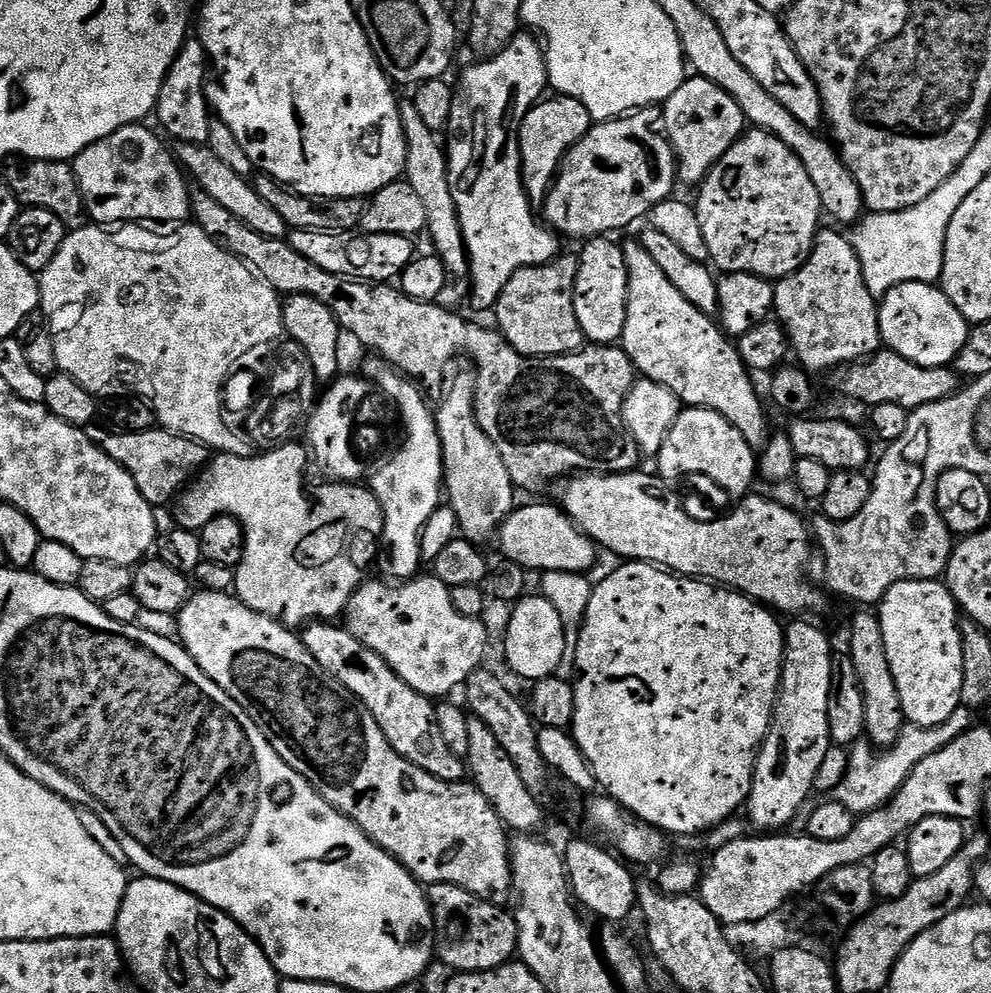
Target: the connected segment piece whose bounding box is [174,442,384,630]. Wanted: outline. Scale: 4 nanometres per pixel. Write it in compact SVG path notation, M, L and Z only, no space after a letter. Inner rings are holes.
M289 442L260 454L264 456L256 454L251 458L246 456L229 456L227 454L217 455L215 459L211 461L210 467L207 470L201 471L199 475L181 491L174 504L176 522L181 528L199 530L206 526L206 522L210 522L219 516L232 516L243 526L244 557L240 565L234 570L236 574L234 595L236 599L241 600L250 610L254 610L263 616L268 616L272 620L279 620L285 628L291 628L293 630L303 629L313 622L332 622L337 619L335 616L343 617L345 615L347 606L350 601L352 601L353 594L358 591L360 585L365 583L366 580L366 575L364 576L363 570L356 565L356 544L352 539L354 539L355 536L376 536L376 538L380 538L383 537L384 534L382 506L378 502L376 495L367 487L356 488L360 486L355 486L350 482L328 482L325 488L320 488L317 492L308 492L308 484L304 481L304 471L308 468L308 460L310 464L310 452L303 443L300 444Z

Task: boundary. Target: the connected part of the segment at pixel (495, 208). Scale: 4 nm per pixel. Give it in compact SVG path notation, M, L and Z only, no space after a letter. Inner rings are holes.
M517 34L499 55L485 62L476 62L473 68L461 74L460 85L457 83L454 88L450 122L446 129L450 194L454 194L462 238L468 248L472 300L478 307L488 310L495 309L506 282L518 270L549 264L562 252L557 233L541 223L537 213L536 216L532 213L534 204L528 198L520 173L520 124L549 87L545 49L535 35L524 35Z

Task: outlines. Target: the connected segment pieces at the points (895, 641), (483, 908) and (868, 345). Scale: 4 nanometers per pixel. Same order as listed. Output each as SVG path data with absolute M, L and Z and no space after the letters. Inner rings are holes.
M907 580L890 586L878 605L882 626L882 638L886 642L886 662L894 674L898 686L898 698L902 698L902 710L909 725L931 729L946 722L961 707L960 691L963 680L963 638L960 635L961 617L956 599L947 583L940 580Z
M433 884L426 895L436 923L439 963L441 960L446 967L453 968L453 973L489 972L517 955L518 926L507 907L486 902L456 884Z
M827 230L817 232L816 245L812 248L812 253L808 256L808 261L804 263L793 276L787 276L785 280L779 281L779 283L775 285L775 289L775 319L784 325L784 331L787 332L790 341L791 351L794 353L794 356L797 356L797 358L801 360L797 361L799 361L809 373L817 374L816 372L824 372L827 368L838 367L837 369L839 369L841 366L847 366L853 362L859 362L881 351L882 341L880 338L880 313L878 311L878 300L877 297L870 294L870 290L862 278L862 266L858 262L858 254L853 250L851 239L849 239L845 233L843 236L840 232L827 232Z

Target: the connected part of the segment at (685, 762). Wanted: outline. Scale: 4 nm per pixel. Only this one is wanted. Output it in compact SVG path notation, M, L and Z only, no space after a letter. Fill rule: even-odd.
M624 562L621 565L601 584L597 583L593 587L590 606L584 615L577 646L574 718L570 735L592 767L597 785L628 809L637 820L653 824L665 834L673 832L676 836L692 836L695 832L704 832L707 828L730 819L739 808L741 811L748 803L756 757L772 727L772 709L776 707L780 691L785 629L782 624L780 628L779 622L775 620L777 617L765 605L757 604L741 592L733 592L730 588L717 586L700 578L678 576L655 564Z

